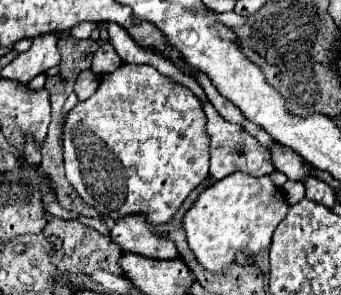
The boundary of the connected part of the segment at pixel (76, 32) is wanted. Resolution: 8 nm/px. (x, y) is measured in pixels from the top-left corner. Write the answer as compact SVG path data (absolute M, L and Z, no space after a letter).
M79 23L79 27L73 27L69 33L73 39L89 39L89 35L95 27L97 27L97 23Z

